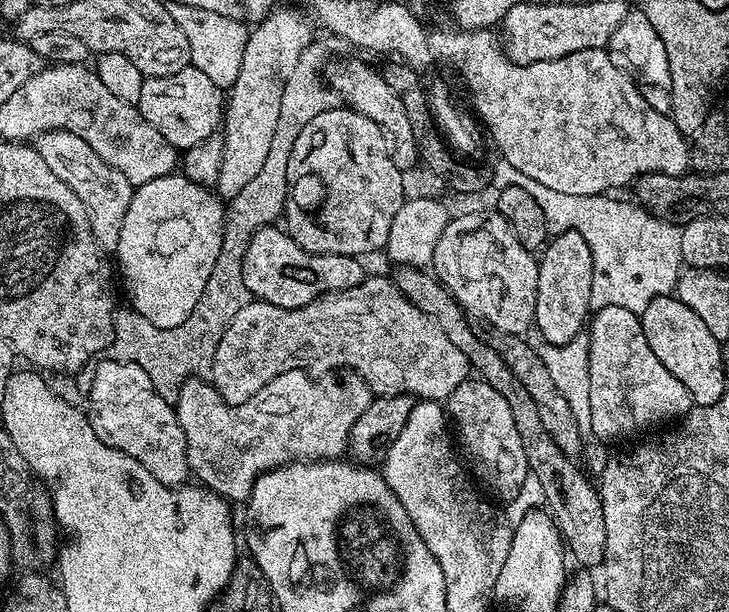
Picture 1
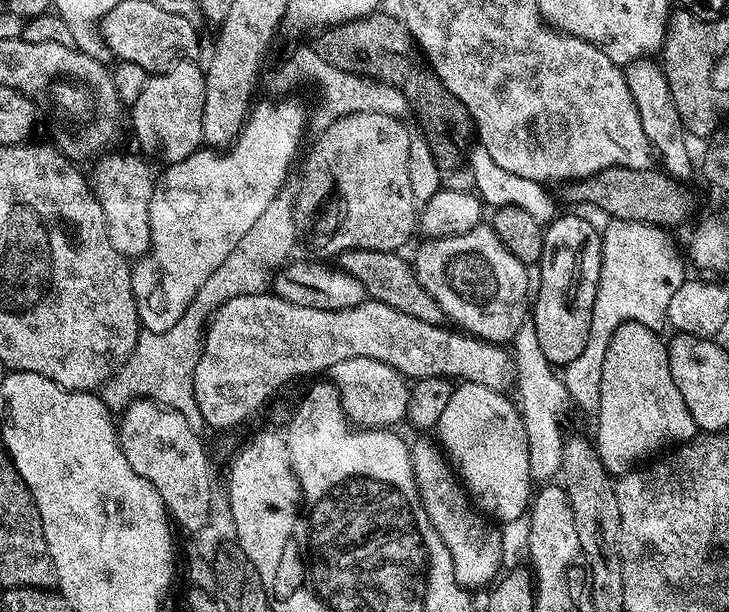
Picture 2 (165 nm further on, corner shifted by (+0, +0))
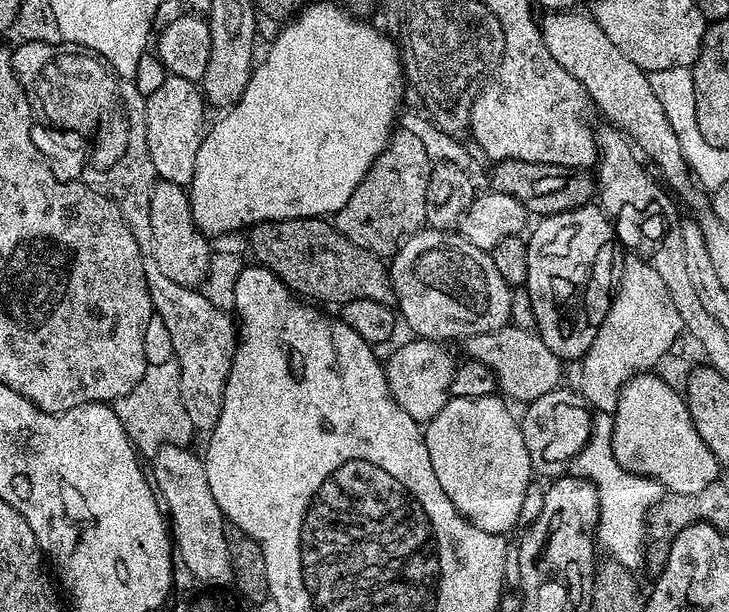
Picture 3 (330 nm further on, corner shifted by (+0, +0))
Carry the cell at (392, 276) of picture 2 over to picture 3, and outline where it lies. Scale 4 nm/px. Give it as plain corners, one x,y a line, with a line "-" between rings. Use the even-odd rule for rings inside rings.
303,216
289,220
261,220
251,225
246,235
248,248
256,259
253,261
261,268
269,268
297,297
337,306
355,300
391,305
396,299
389,265
370,250
354,246
354,242
347,240
335,223
327,219

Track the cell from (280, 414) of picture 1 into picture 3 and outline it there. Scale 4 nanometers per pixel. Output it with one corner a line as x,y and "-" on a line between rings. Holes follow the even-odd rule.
408,338
405,344
400,344
384,364
384,373
388,383
388,393
410,414
410,418
427,422
446,406
450,399
450,382
454,378
458,367
458,360
452,357
447,343
438,340
425,340
423,338

